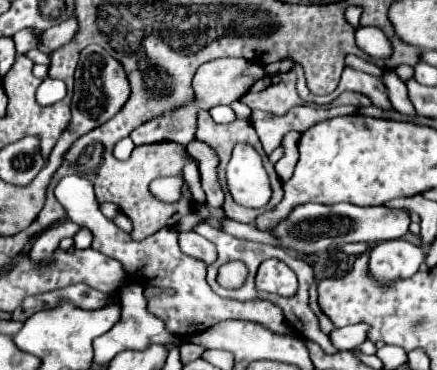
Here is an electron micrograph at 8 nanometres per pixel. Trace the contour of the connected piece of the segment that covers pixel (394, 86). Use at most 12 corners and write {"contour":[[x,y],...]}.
{"contour":[[384,70],[382,82],[392,108],[416,114],[406,86],[394,70]]}

